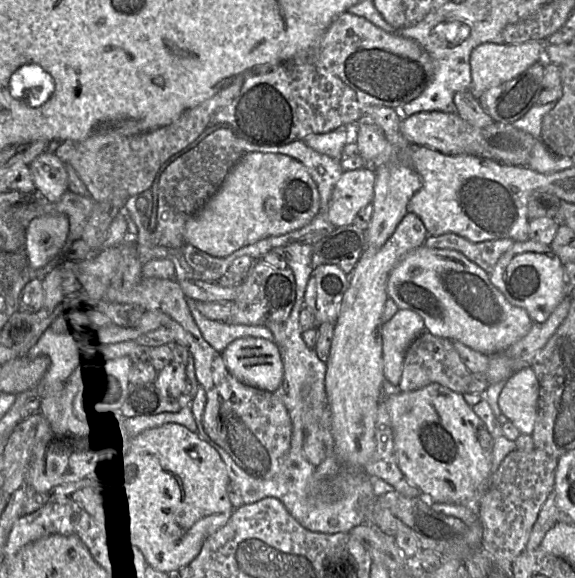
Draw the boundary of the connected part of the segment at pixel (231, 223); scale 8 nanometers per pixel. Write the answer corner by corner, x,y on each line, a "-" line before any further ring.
248,152
230,169
216,193
187,220
184,237
201,251
223,258
264,238
298,230
319,211
316,184
299,161
283,154

